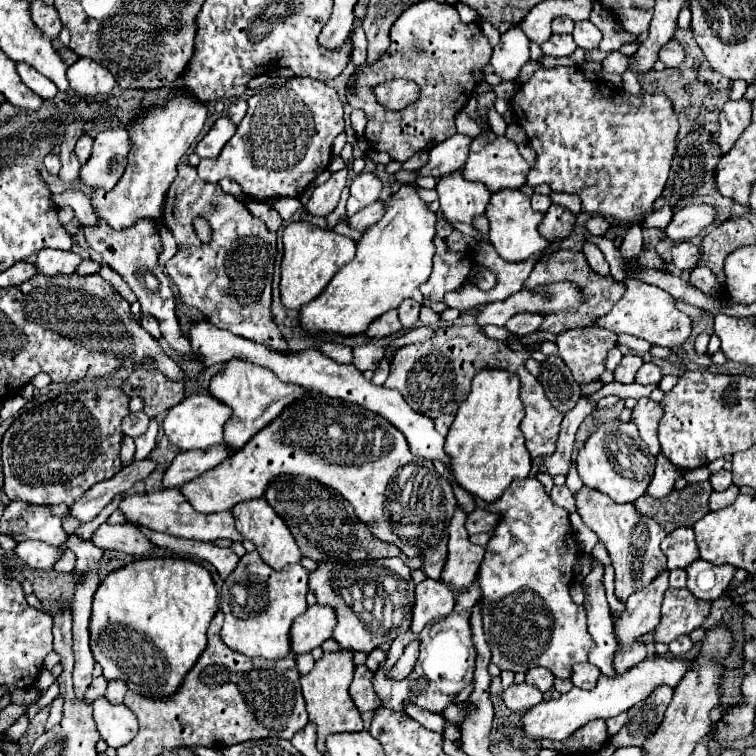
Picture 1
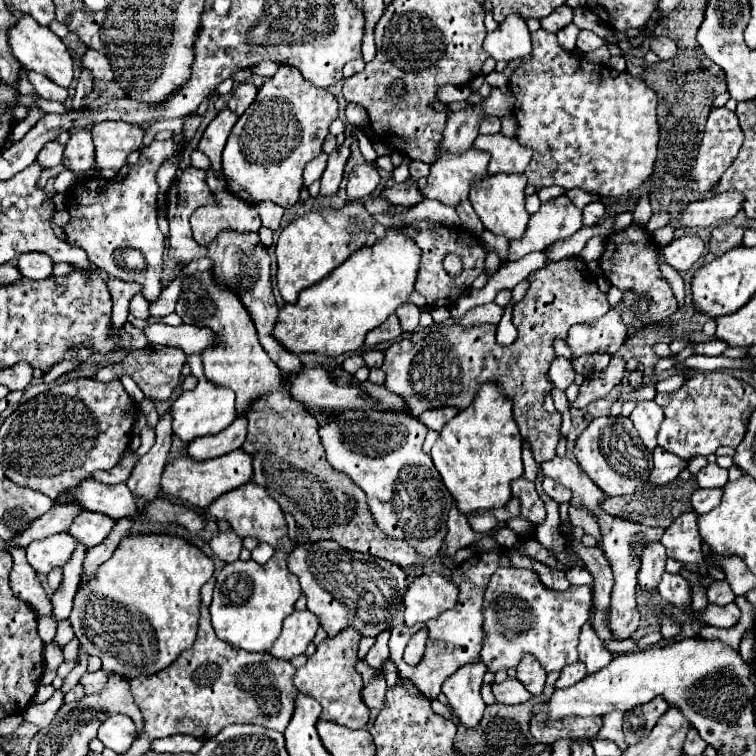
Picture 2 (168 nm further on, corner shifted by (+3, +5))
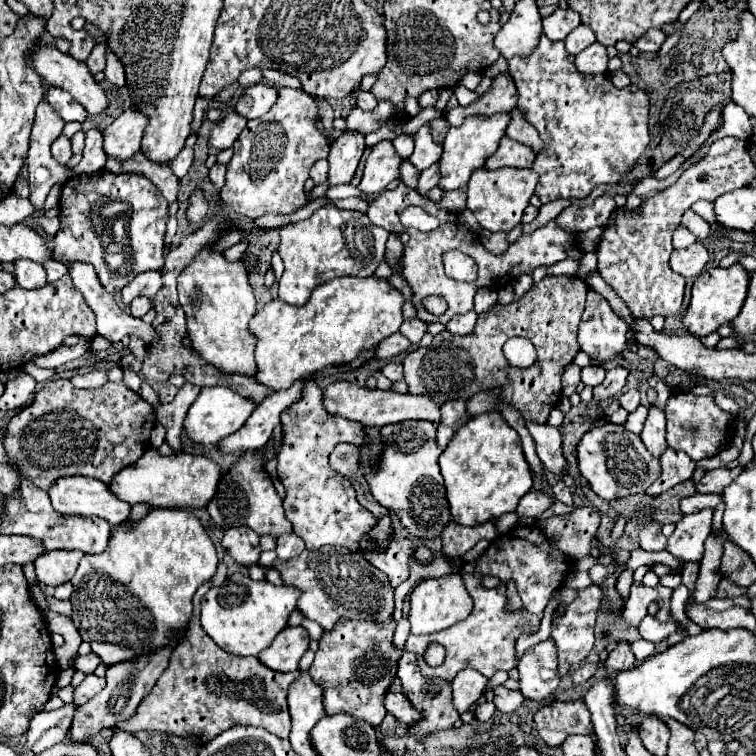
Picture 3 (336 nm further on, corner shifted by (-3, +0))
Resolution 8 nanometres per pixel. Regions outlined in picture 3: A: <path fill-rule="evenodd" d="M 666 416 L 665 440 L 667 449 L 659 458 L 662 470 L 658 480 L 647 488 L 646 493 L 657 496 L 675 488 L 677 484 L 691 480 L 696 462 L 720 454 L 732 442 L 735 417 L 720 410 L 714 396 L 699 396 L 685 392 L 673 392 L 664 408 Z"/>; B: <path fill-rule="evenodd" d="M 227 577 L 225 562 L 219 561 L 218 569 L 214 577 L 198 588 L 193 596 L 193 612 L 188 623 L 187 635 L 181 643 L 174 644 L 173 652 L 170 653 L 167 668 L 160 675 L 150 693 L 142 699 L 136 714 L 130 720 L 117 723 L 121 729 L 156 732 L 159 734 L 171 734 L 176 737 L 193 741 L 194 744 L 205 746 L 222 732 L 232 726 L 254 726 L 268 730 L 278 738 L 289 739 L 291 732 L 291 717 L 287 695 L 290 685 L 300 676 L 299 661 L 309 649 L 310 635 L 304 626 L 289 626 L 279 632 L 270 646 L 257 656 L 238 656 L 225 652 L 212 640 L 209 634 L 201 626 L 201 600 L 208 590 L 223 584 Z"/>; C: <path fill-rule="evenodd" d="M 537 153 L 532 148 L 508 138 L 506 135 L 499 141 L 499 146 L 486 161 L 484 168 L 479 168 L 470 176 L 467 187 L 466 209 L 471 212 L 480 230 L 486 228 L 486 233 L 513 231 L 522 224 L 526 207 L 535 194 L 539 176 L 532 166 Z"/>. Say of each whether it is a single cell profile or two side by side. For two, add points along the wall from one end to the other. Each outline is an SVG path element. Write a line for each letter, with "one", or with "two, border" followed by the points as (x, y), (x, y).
A: two, border (667, 447), (683, 451), (695, 462)
B: two, border (257, 658), (277, 671), (294, 671), (296, 668)
C: two, border (485, 167), (497, 169), (499, 167), (511, 166), (514, 168), (530, 169)

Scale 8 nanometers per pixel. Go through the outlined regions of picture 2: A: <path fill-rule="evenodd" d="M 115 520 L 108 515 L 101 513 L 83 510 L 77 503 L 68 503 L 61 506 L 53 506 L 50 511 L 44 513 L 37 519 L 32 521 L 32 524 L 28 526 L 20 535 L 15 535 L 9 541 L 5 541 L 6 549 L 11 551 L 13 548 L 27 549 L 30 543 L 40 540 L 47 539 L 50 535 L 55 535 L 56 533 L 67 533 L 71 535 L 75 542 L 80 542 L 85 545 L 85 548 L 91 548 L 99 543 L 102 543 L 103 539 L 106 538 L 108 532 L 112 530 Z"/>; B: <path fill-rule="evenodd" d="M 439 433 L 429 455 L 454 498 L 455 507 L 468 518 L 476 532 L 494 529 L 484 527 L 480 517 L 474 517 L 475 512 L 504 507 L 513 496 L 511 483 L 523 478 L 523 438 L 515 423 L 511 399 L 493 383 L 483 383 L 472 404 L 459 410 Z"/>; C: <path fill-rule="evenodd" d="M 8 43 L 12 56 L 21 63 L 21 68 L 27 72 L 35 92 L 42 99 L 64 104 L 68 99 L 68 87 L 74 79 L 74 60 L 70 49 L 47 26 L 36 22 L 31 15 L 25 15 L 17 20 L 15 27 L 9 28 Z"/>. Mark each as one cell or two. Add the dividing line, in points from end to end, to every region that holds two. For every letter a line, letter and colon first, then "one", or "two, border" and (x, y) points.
A: two, border (82, 510), (72, 519), (68, 528), (64, 531)
B: one
C: two, border (26, 71), (33, 70), (39, 72), (67, 88)

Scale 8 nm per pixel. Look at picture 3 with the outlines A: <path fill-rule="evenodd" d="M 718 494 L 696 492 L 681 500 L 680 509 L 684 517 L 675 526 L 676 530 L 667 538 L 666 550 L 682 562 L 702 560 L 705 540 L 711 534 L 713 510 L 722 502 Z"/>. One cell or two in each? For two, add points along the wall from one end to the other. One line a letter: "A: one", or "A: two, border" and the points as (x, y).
A: two, border (712, 511), (706, 507), (700, 511), (684, 514)

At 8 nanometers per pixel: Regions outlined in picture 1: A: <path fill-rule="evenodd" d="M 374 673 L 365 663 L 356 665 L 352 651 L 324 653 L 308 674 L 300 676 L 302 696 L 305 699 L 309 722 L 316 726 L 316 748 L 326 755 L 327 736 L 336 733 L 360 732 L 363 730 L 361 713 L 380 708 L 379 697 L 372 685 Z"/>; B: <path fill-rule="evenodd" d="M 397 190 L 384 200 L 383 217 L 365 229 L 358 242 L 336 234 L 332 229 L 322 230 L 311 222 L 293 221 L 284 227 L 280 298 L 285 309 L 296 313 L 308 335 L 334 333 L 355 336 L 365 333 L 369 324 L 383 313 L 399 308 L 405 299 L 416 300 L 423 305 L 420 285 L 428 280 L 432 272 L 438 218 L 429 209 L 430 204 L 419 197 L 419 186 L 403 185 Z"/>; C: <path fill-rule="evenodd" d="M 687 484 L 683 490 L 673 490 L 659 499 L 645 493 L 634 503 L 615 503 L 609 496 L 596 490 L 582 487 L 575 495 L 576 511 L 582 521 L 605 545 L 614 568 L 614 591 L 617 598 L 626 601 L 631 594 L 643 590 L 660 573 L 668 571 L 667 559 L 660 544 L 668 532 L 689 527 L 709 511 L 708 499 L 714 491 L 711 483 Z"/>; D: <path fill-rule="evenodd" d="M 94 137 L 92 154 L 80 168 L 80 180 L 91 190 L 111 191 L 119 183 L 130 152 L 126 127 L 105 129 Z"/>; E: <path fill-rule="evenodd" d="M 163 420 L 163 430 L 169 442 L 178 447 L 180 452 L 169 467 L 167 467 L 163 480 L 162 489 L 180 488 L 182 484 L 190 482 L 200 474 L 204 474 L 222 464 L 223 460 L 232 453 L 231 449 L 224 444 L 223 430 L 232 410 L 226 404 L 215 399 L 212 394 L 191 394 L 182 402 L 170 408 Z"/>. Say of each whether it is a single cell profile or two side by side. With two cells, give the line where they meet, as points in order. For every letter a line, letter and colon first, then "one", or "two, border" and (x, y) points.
A: two, border (355, 664), (352, 680), (348, 686), (348, 694), (360, 713)
B: two, border (356, 242), (352, 258), (330, 279), (313, 300), (295, 312)
C: two, border (634, 503), (639, 511), (654, 519), (667, 532)
D: one
E: two, border (223, 443), (219, 442), (205, 449), (193, 448), (180, 451)

